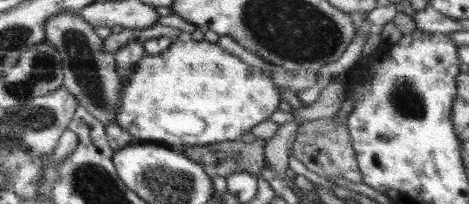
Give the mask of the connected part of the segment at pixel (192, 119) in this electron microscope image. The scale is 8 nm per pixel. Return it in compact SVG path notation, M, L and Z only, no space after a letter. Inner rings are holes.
M175 39L171 48L163 50L163 53L143 57L137 62L135 72L124 81L115 123L134 136L137 143L164 144L176 149L240 140L252 126L270 120L283 101L279 86L271 81L268 73L207 41L181 42Z

